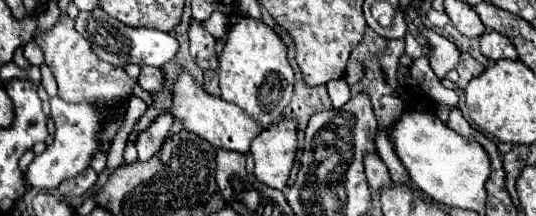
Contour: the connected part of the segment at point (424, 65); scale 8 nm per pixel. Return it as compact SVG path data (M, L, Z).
M420 57L412 63L410 67L412 79L410 79L410 87L438 103L444 103L448 107L456 107L458 105L458 93L454 89L446 89L440 79L434 75L434 71L430 69L430 63L426 57Z

